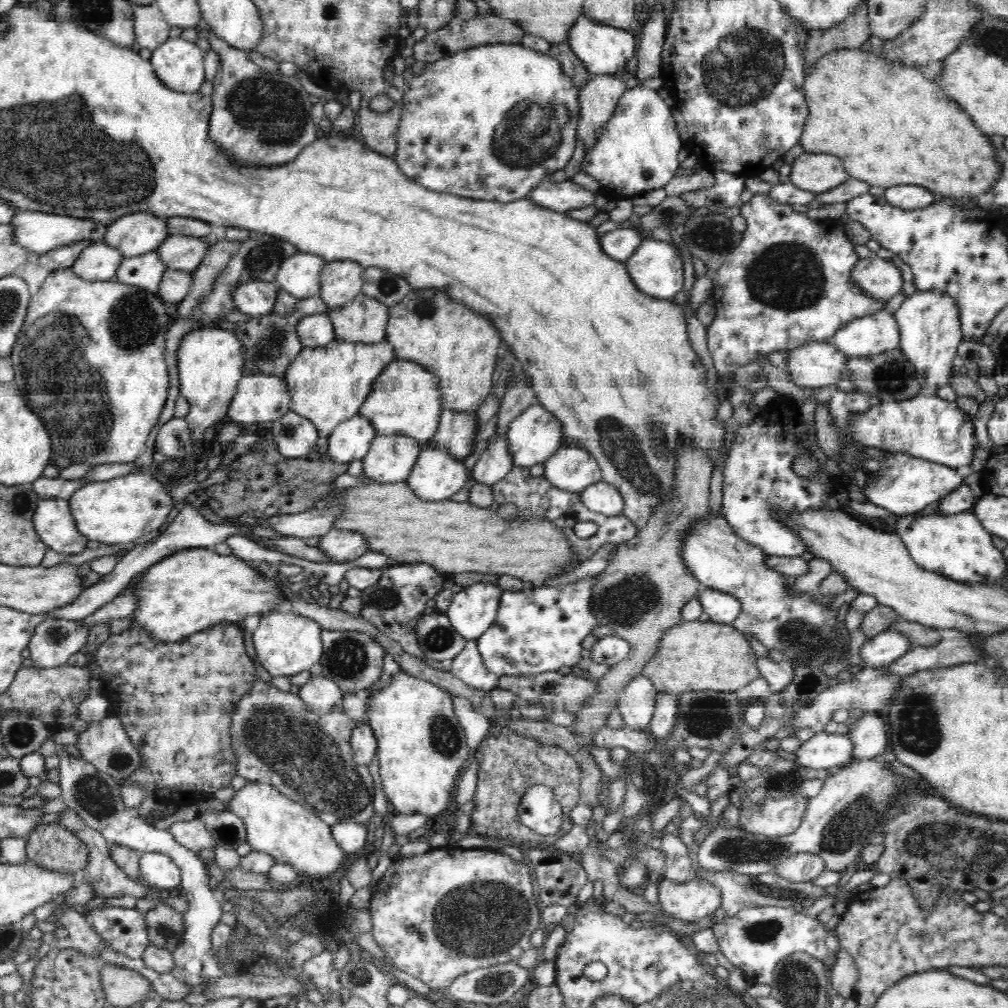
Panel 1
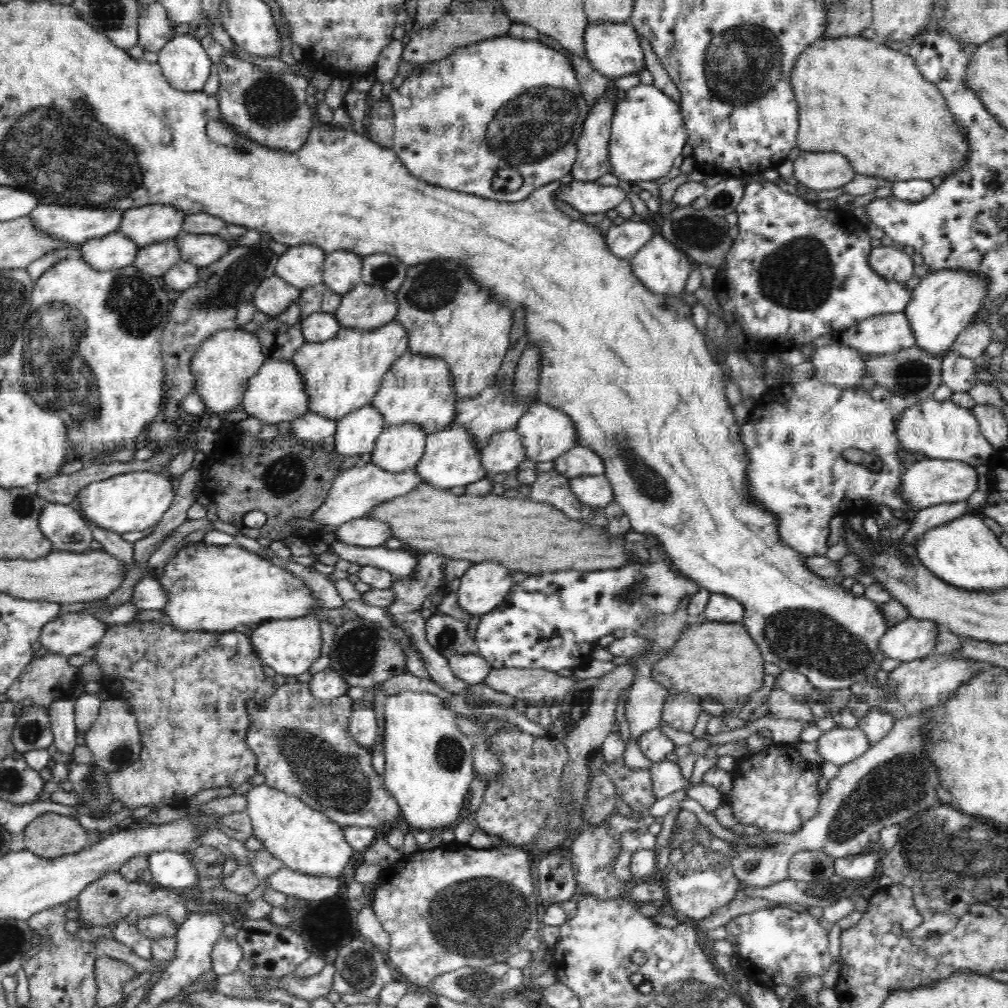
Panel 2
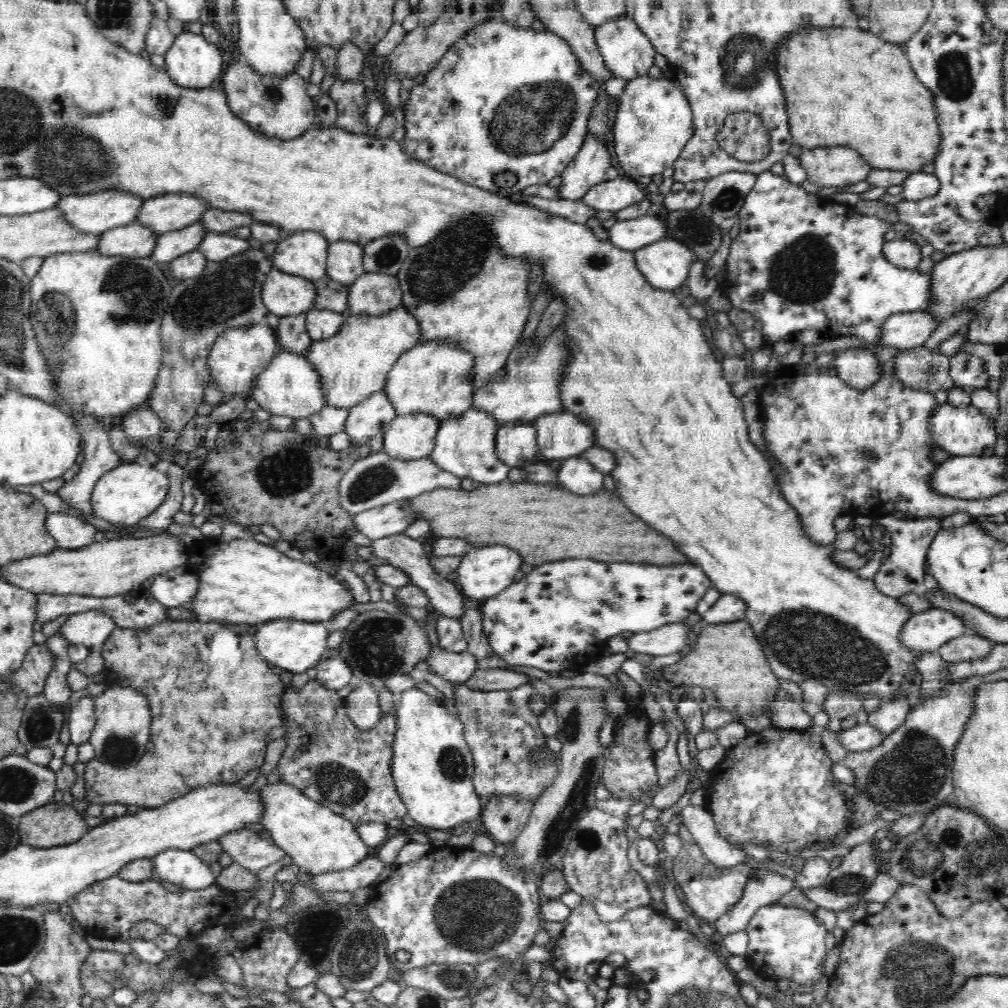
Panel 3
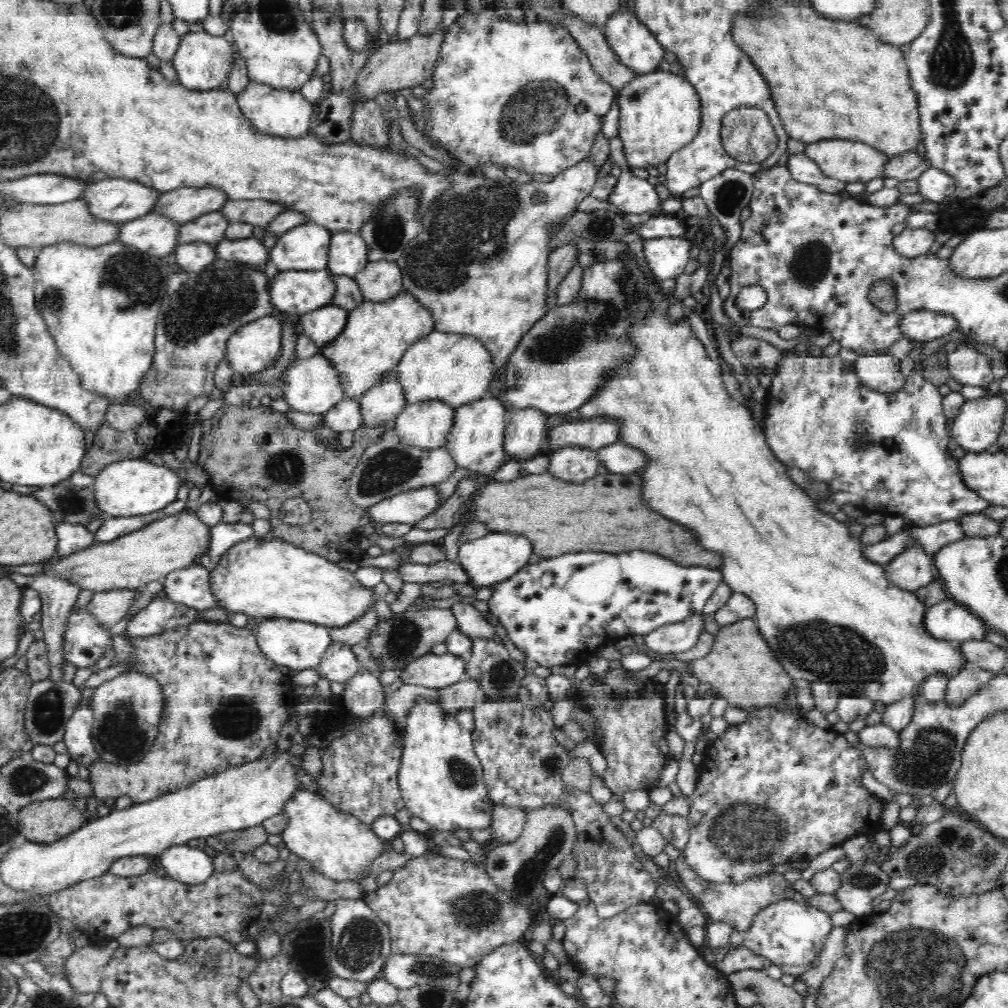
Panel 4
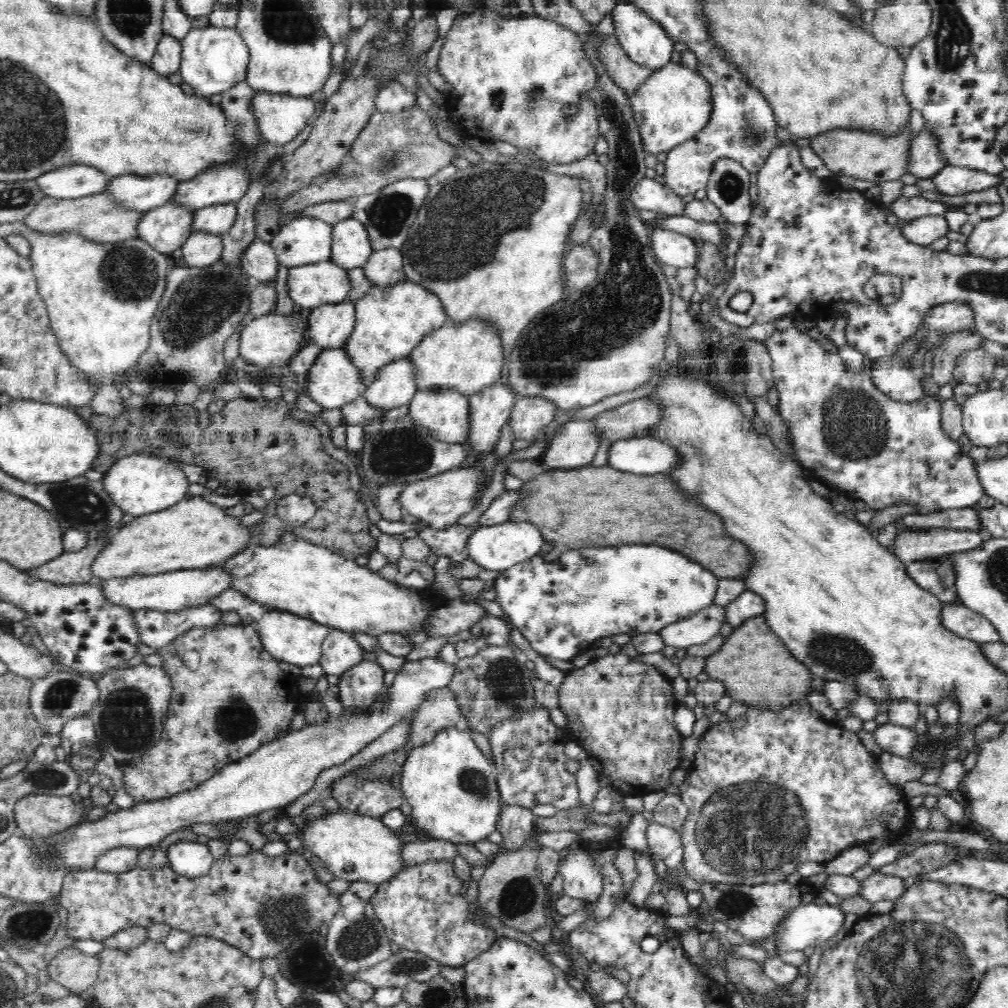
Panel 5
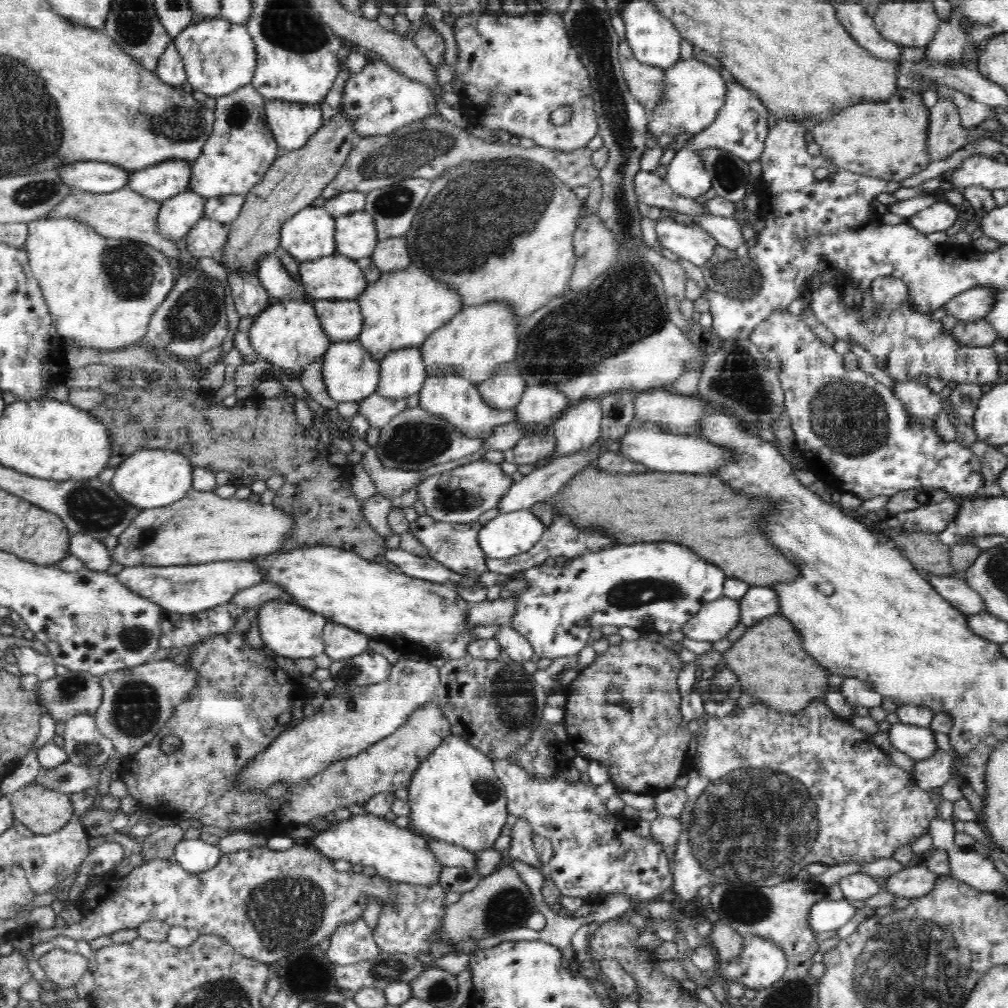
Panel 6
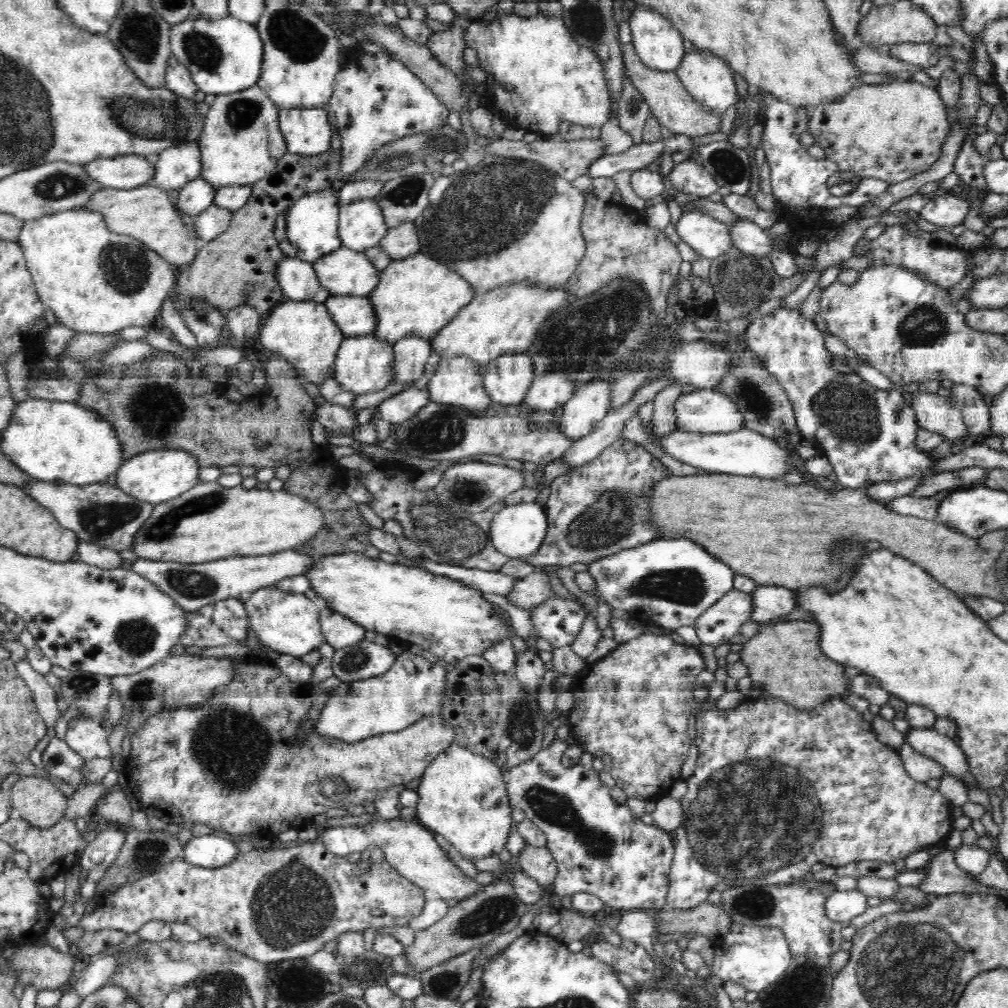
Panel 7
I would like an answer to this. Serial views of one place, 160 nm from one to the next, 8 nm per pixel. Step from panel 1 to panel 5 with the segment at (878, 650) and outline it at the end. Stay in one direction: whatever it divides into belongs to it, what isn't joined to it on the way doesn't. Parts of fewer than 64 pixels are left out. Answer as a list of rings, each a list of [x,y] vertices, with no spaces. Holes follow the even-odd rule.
[[[943,603],[942,623],[956,636],[980,644],[1001,640],[996,627],[984,615],[962,603]]]

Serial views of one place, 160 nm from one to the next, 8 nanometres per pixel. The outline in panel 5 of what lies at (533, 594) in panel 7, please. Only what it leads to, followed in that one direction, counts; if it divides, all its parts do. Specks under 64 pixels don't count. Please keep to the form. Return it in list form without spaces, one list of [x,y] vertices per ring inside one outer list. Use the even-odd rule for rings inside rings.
[[[458,599],[450,600],[448,605],[432,612],[428,629],[436,638],[438,636],[449,637],[462,632],[462,630],[469,630],[473,624],[476,624],[476,621],[486,615],[488,615],[486,609],[480,605],[462,603]]]

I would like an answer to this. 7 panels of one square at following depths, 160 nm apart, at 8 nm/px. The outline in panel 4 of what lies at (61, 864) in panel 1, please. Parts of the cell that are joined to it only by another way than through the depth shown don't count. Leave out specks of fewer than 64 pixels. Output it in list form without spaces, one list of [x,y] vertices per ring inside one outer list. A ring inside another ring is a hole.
[[[63,797],[33,801],[18,813],[19,832],[30,842],[50,843],[80,828],[87,817]]]

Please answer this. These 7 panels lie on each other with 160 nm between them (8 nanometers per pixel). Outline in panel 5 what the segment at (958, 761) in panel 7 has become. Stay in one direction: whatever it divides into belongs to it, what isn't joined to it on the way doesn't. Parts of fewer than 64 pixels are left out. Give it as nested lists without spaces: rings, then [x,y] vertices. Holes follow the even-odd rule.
[[[886,723],[872,733],[872,739],[881,751],[907,758],[914,754],[918,744],[918,734],[913,728]]]

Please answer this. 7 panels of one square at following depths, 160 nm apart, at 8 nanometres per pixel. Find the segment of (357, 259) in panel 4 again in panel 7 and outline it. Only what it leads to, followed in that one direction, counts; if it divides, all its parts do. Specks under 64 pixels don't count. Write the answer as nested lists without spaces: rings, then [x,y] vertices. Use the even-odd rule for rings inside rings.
[[[360,197],[339,210],[339,236],[342,247],[356,252],[379,246],[388,233],[382,208],[374,197]]]

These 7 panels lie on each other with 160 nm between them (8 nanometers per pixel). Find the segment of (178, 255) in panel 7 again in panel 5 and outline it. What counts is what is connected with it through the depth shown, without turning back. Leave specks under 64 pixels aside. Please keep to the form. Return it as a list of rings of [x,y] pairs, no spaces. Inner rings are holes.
[[[103,191],[75,199],[44,198],[21,224],[28,225],[32,230],[39,230],[40,233],[60,233],[62,230],[71,230],[74,233],[82,233],[84,238],[90,241],[116,243],[137,239],[139,223],[144,214],[142,209],[124,207],[120,201],[116,201],[114,193]]]

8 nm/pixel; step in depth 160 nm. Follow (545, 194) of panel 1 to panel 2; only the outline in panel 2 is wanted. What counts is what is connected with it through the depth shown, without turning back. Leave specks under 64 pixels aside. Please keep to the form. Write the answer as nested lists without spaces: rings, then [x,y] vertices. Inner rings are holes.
[[[576,182],[562,185],[555,191],[556,200],[570,204],[583,214],[603,213],[612,210],[622,200],[626,200],[626,190],[620,184],[617,186],[602,186],[592,183]]]

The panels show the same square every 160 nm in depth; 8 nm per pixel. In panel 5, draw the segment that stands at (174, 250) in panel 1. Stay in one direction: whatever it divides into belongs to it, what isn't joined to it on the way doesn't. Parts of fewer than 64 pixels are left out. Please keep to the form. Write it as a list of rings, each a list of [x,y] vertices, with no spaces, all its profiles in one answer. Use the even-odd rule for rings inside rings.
[[[254,240],[244,250],[240,265],[242,265],[242,272],[256,283],[273,281],[280,266],[271,244],[262,243],[260,240]]]

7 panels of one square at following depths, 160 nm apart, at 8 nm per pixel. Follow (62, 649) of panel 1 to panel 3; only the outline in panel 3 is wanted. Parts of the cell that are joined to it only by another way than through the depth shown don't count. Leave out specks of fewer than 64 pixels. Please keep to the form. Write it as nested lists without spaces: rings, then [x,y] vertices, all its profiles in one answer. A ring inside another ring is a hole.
[[[88,610],[67,616],[59,633],[63,634],[70,645],[82,644],[100,648],[116,627],[117,624],[109,614],[101,610]]]

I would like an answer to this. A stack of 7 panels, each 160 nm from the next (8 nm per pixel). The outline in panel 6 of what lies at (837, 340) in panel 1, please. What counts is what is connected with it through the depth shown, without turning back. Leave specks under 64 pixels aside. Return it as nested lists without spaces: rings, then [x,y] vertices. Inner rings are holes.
[[[986,285],[970,288],[954,296],[946,305],[946,315],[954,316],[958,322],[976,322],[984,318],[996,306],[999,292]]]

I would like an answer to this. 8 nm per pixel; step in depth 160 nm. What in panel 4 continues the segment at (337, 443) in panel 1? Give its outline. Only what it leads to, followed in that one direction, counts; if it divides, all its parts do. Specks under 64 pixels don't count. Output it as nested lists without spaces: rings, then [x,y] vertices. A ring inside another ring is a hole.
[[[390,370],[380,384],[369,388],[358,400],[363,426],[376,428],[395,418],[406,406],[406,393],[399,380],[399,372]]]

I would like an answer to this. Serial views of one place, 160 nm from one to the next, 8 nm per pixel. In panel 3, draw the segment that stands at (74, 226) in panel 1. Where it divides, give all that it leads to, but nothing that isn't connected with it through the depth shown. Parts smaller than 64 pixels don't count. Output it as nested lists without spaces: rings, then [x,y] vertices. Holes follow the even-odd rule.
[[[98,189],[97,192],[77,193],[63,197],[55,204],[62,209],[64,217],[80,230],[80,233],[104,233],[108,230],[124,226],[135,220],[135,216],[142,210],[144,200],[128,189]]]

